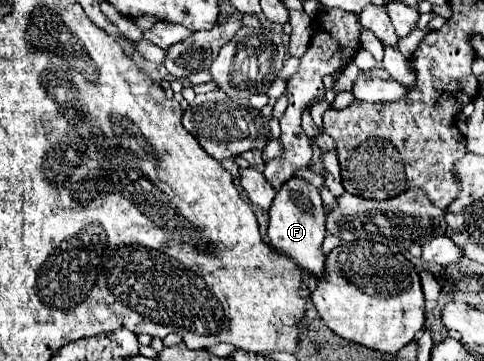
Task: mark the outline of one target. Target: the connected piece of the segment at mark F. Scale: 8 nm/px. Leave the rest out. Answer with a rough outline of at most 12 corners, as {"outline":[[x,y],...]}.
{"outline":[[301,177],[281,185],[269,239],[307,273],[325,275],[325,207]]}

